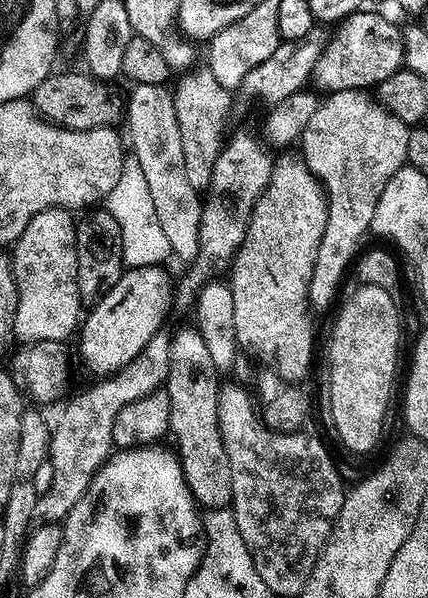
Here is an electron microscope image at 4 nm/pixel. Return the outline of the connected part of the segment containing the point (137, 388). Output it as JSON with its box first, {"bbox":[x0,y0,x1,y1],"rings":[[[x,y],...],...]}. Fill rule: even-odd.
{"bbox":[35,332,171,523],"rings":[[[159,332],[144,344],[144,348],[123,370],[111,373],[103,382],[95,384],[91,390],[78,394],[62,410],[62,415],[52,426],[50,436],[50,457],[52,464],[52,484],[48,484],[48,492],[38,495],[36,500],[35,519],[39,523],[61,523],[72,512],[76,500],[84,496],[84,492],[98,475],[98,469],[105,464],[112,453],[112,424],[116,420],[116,412],[124,408],[124,404],[132,404],[132,400],[140,400],[140,396],[148,396],[148,392],[159,389],[165,383],[170,371],[171,335]]]}

